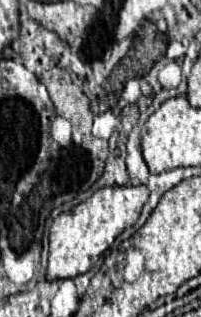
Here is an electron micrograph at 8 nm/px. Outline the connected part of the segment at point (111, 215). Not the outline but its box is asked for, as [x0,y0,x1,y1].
[46,187,146,279]

